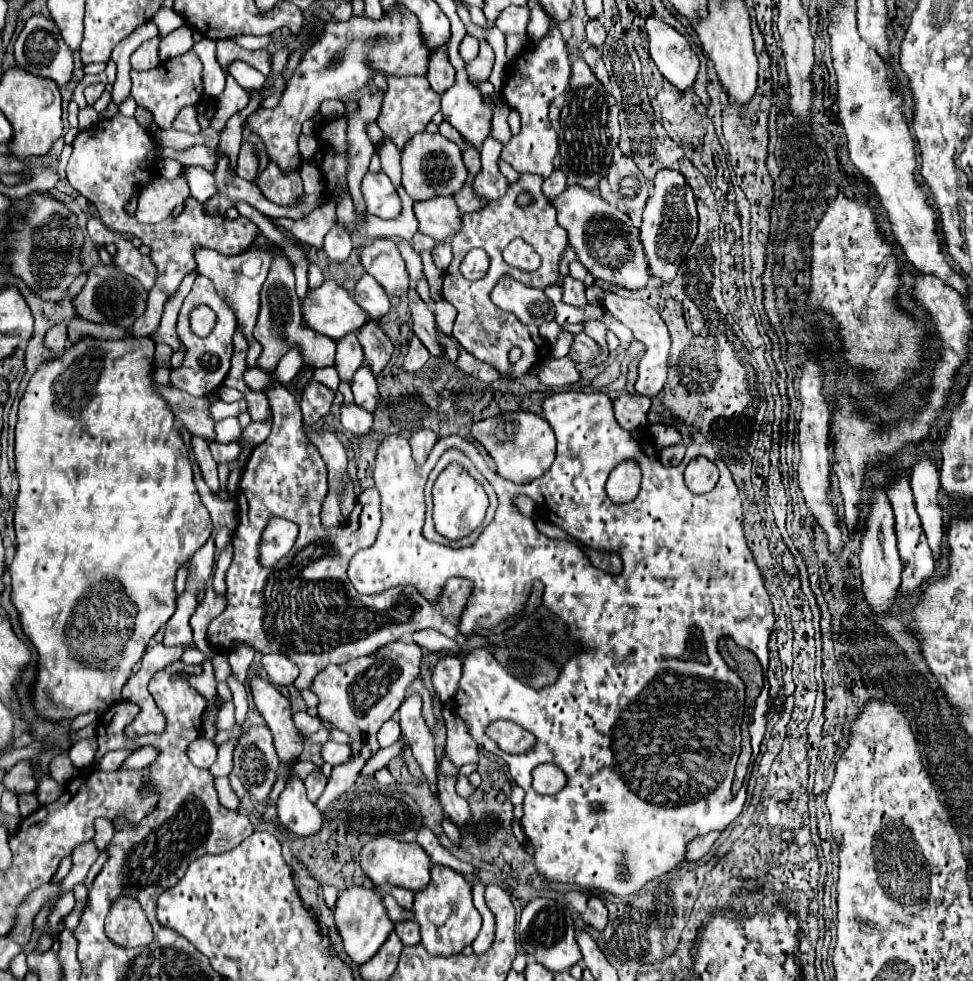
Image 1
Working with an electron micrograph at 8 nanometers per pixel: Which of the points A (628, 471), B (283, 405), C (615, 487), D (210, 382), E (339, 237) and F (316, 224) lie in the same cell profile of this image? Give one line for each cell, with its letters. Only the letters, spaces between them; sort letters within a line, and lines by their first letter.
A C
B
D
E
F

